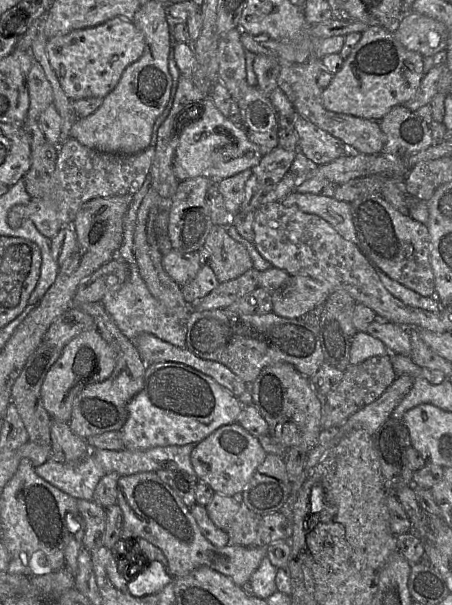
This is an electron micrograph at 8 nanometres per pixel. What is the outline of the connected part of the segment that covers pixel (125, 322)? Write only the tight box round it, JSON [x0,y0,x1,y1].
[101,172,186,348]

